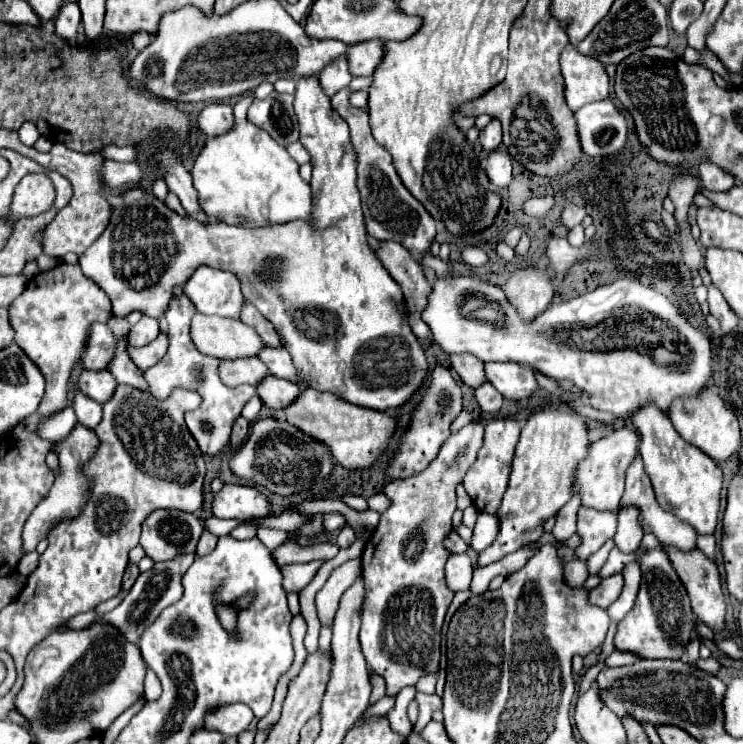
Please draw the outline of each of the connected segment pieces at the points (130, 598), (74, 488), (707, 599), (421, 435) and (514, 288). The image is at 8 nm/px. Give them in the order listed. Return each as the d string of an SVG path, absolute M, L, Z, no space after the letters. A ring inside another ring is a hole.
M185 554L185 556L175 556L175 560L155 562L155 566L151 570L139 574L139 578L135 580L133 588L123 598L123 602L117 608L113 608L111 612L107 612L101 620L119 628L119 632L127 640L137 642L141 638L141 632L159 616L159 612L181 598L181 594L183 594L181 578L187 572L187 568L193 564L193 560L195 560L195 554Z
M75 424L75 428L69 432L67 438L59 440L53 444L53 452L57 452L59 456L59 466L61 466L61 474L55 478L53 488L49 490L49 494L43 498L43 502L31 512L25 528L23 528L23 552L29 554L35 550L35 546L39 544L39 540L43 540L47 536L47 532L57 524L57 520L65 520L65 518L75 518L81 510L81 506L87 500L89 494L89 482L87 478L81 474L83 464L93 456L97 446L97 434L89 428L85 428L83 424ZM87 492L87 494L85 494Z
M675 548L669 550L669 560L675 568L675 572L679 574L687 594L689 594L689 600L691 600L691 608L693 608L693 614L705 624L709 626L713 632L721 632L725 626L727 626L727 606L725 606L725 596L723 596L723 588L721 588L721 576L719 576L719 570L717 566L707 560L699 550L691 552L691 554L683 554Z
M435 366L431 370L431 382L429 382L425 394L421 396L421 402L417 404L413 416L411 416L411 422L409 422L407 430L403 432L405 442L391 456L391 460L389 460L387 468L385 468L387 478L407 478L411 474L423 472L433 462L433 458L437 456L437 450L441 450L441 444L449 438L449 434L451 434L449 428L451 428L453 420L459 416L461 410L463 410L463 396L461 396L459 384L455 382L455 378L451 376L451 372L447 368ZM441 392L449 392L451 394L451 406L449 406L449 410L443 416L437 414L437 398L439 398Z
M521 270L513 274L503 286L503 292L525 322L535 320L541 312L545 312L555 294L549 276L539 270Z

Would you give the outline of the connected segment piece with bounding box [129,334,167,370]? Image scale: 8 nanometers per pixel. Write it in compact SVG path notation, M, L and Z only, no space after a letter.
M159 336L157 340L153 340L153 344L147 344L143 348L129 348L129 356L133 358L133 362L141 368L141 370L147 370L149 366L157 364L167 352L167 336Z

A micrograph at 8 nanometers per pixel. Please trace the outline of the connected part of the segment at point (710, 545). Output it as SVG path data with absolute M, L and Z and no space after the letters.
M699 536L699 540L697 540L697 548L705 554L705 556L709 556L711 560L715 560L715 538L713 536Z

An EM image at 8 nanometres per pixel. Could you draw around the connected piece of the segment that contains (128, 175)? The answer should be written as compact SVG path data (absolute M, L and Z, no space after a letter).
M105 160L103 162L103 184L109 188L133 188L139 186L139 180L143 176L143 170L139 164L123 164Z

